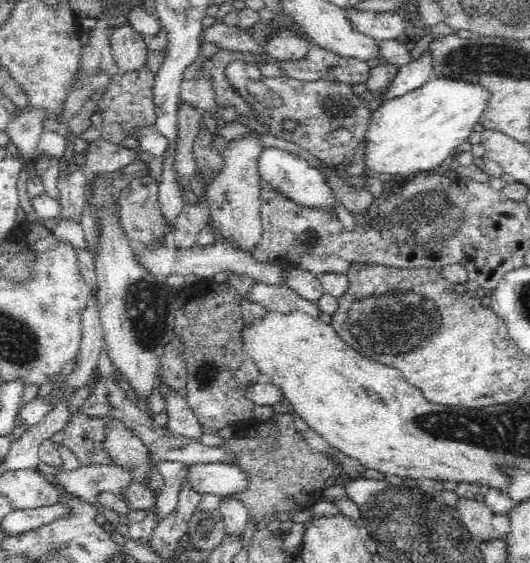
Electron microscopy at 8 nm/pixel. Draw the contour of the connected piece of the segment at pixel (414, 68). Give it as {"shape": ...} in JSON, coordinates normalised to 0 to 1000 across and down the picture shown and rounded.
{"shape":[[[800,89],[792,103],[781,103],[766,117],[751,121],[740,149],[717,171],[717,178],[740,178],[740,174],[762,171],[770,163],[781,163],[785,156],[792,156],[808,146],[815,124],[819,124],[819,117],[813,91]]]}

